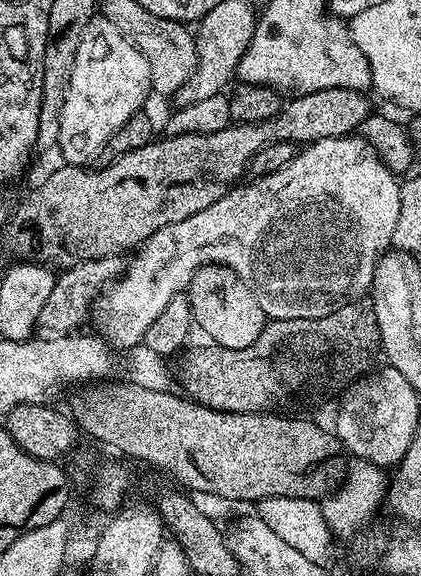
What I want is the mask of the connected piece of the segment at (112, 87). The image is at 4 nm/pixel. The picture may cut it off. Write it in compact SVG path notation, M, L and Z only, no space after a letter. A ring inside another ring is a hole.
M103 16L93 17L92 22L86 28L86 32L82 36L82 44L78 44L78 60L74 60L74 76L70 76L70 93L66 96L66 108L62 108L58 119L58 151L64 157L63 161L69 166L87 167L89 164L95 163L100 157L102 148L110 140L110 136L114 136L114 132L118 132L118 128L122 128L122 124L126 124L126 120L130 120L130 116L141 113L144 101L147 100L148 94L152 90L152 81L150 80L150 68L148 61L142 56L142 52L133 44L131 38L124 33L120 27L109 22Z

